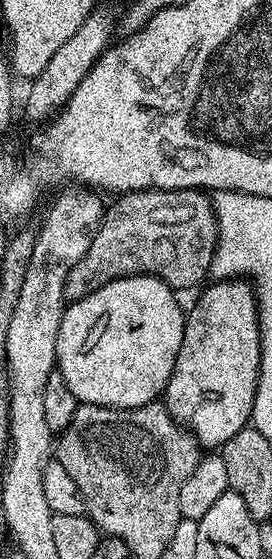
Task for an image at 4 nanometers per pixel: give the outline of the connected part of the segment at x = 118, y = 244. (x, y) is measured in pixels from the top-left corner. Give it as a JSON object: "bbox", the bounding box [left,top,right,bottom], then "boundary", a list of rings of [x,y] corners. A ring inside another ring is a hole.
{"bbox":[66,188,218,302],"boundary":[[[145,188],[142,192],[123,192],[114,205],[102,213],[102,221],[80,262],[68,270],[66,300],[73,302],[108,286],[125,276],[154,276],[170,288],[181,290],[207,279],[218,245],[218,223],[211,197],[202,190],[188,188]]]}

